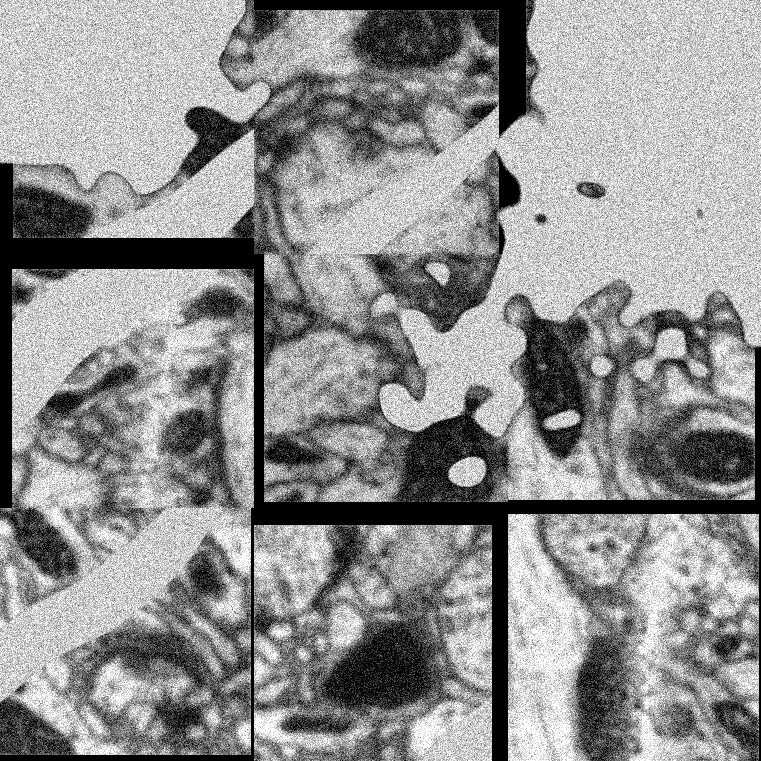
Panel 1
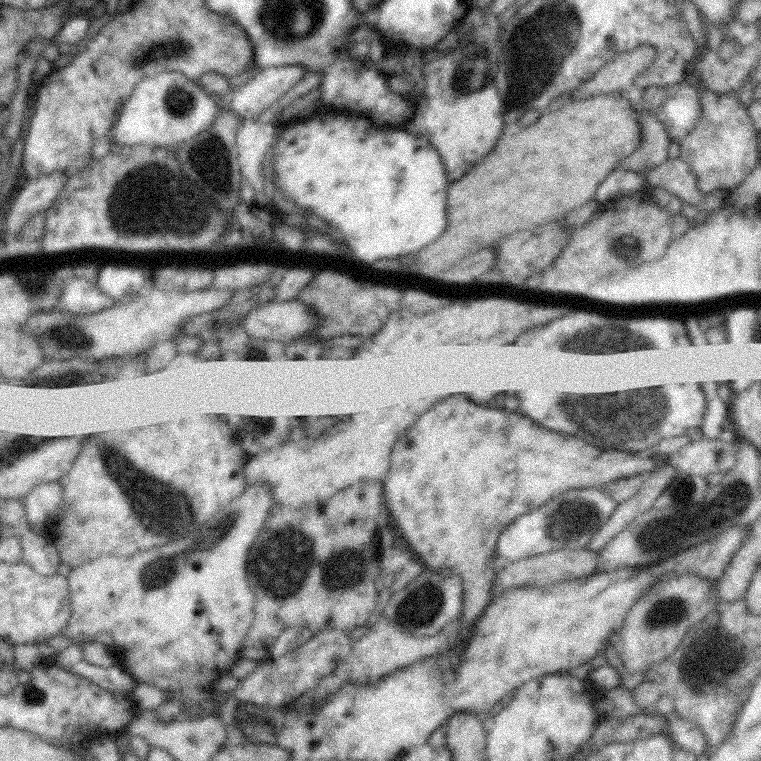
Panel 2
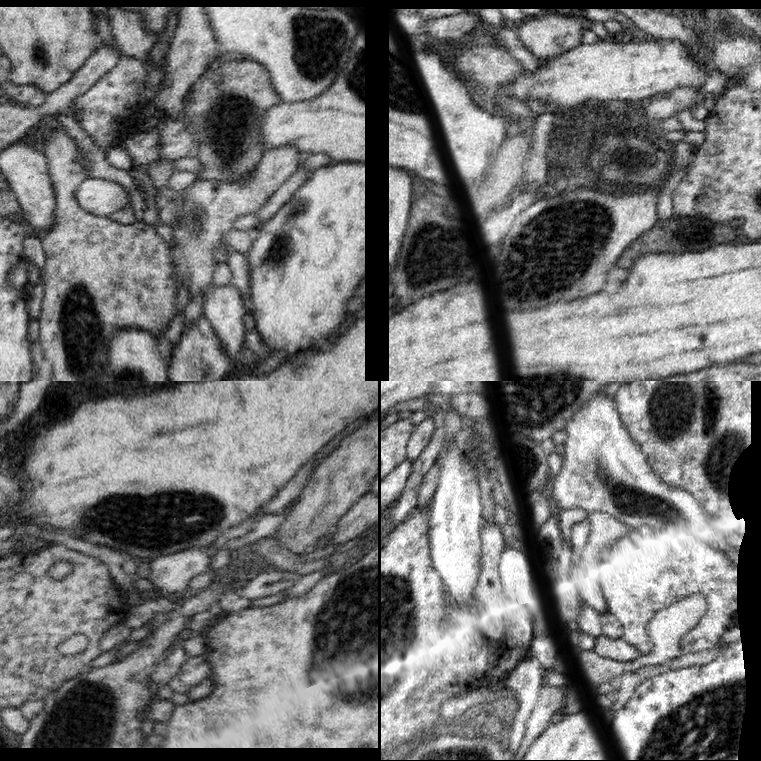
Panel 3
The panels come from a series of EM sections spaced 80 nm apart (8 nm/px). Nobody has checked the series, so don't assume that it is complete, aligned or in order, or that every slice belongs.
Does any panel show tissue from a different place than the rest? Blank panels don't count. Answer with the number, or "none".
2

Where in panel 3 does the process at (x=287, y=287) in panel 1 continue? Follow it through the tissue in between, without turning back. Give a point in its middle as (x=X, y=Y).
(x=548, y=35)

